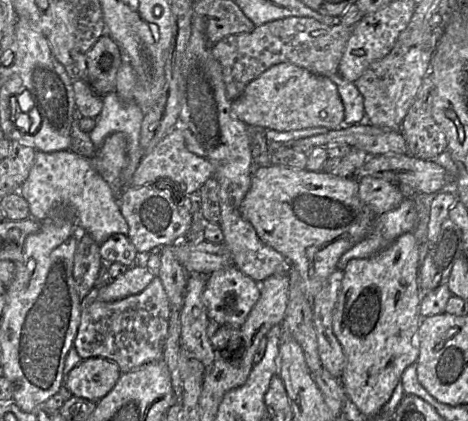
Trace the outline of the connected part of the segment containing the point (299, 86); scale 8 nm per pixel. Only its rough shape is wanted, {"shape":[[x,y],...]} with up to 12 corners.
{"shape":[[276,64],[231,101],[247,126],[344,125],[329,77]]}

